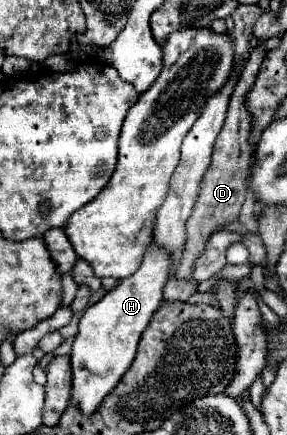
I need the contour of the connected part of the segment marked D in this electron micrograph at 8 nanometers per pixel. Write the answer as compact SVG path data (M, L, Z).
M257 47L251 51L251 57L241 73L241 79L233 91L231 103L229 103L229 111L227 111L227 119L225 125L215 141L215 151L213 151L213 159L211 165L201 181L201 189L199 189L199 199L195 203L193 215L187 221L187 247L183 253L183 259L177 263L175 267L175 277L187 279L193 273L193 265L195 259L199 257L199 253L205 249L207 239L211 237L211 233L215 231L215 227L219 227L221 223L231 223L239 217L239 209L245 201L245 193L247 193L247 177L249 177L249 167L251 167L251 145L249 145L249 131L251 131L251 117L249 111L245 109L245 93L253 87L253 81L259 73L261 61L265 57L265 49Z

